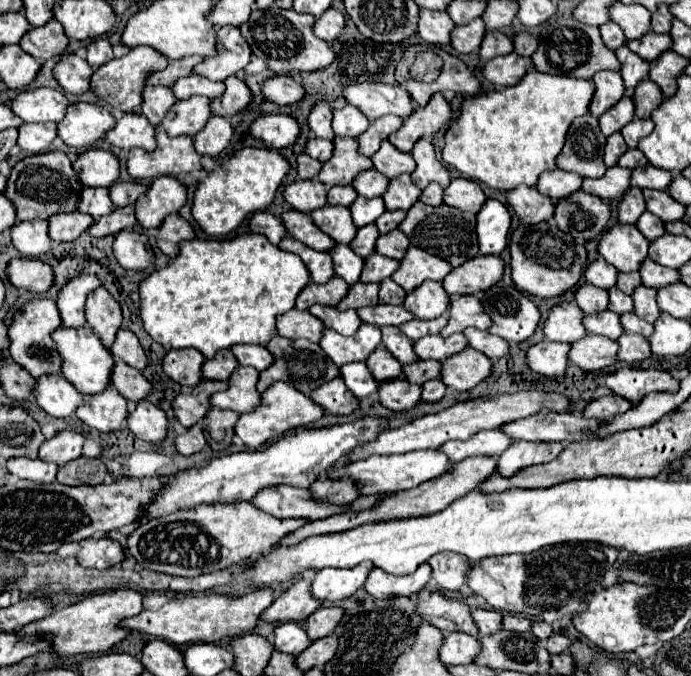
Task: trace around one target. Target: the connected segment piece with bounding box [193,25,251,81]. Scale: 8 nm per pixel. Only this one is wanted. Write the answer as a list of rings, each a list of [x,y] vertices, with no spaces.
[[[221,27],[217,31],[217,37],[219,49],[215,57],[205,57],[203,63],[195,65],[193,69],[193,73],[209,77],[211,81],[223,81],[225,77],[235,75],[235,71],[243,69],[251,57],[251,49],[237,27]]]

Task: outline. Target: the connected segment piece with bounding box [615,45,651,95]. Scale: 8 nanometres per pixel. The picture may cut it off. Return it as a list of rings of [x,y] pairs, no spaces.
[[[625,45],[619,47],[619,49],[615,49],[615,53],[617,53],[617,59],[619,59],[619,63],[621,63],[621,71],[619,71],[619,73],[621,73],[623,81],[625,81],[627,95],[631,95],[633,89],[635,89],[635,85],[637,85],[641,79],[647,77],[647,71],[649,71],[651,63],[645,61],[645,59],[641,59],[637,53],[631,53]]]

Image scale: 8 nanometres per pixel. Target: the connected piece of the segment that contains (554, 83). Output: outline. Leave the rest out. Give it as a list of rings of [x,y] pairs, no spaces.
[[[531,69],[531,73],[527,73],[527,77],[519,81],[519,85],[467,97],[461,101],[459,117],[453,119],[445,131],[443,161],[455,167],[457,171],[461,171],[465,177],[477,179],[499,191],[509,191],[521,183],[535,185],[539,173],[547,169],[555,169],[555,157],[559,155],[565,143],[565,133],[575,117],[587,113],[593,91],[595,85],[589,79],[547,75],[547,73],[539,73],[537,69]]]

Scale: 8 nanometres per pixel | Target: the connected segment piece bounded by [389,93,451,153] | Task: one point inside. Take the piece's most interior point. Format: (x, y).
(427, 120)

